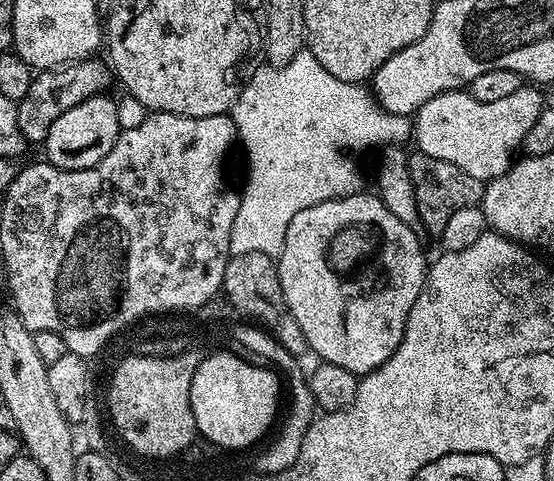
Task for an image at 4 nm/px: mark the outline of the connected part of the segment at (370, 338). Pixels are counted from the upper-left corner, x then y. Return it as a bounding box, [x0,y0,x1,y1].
[278,192,426,376]

